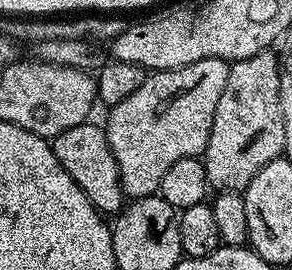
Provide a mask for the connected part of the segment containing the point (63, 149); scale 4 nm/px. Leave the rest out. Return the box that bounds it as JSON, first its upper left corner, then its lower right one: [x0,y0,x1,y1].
[52,122,124,214]

